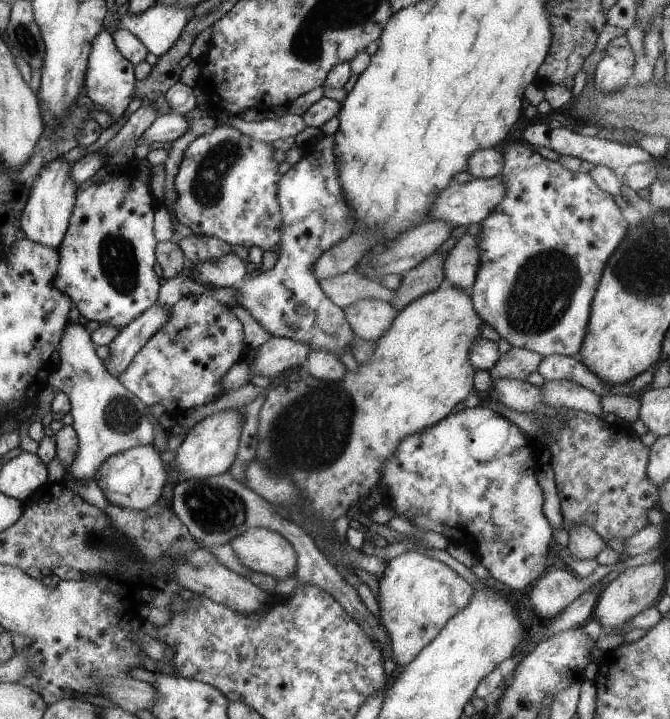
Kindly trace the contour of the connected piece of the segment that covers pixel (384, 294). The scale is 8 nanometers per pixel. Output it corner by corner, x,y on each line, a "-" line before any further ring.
354,271
323,278
317,281
317,285
323,295
341,309
359,298
375,298
387,303
393,298
393,290
380,286
376,280
362,278

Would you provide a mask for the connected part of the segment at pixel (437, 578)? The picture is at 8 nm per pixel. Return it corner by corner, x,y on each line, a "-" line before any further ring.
405,552
387,561
378,583
380,623
389,636
392,660
400,668
409,664
421,648
435,638
447,620
469,604
474,592
451,568
417,552

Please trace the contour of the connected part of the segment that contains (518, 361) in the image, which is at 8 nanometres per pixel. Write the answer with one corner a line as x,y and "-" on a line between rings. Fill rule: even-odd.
512,347
489,368
492,378
509,378
510,380
524,381
525,376
537,371
537,366
542,360
533,352

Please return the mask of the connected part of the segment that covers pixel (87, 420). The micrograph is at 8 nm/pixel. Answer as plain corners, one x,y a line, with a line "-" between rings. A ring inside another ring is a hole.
68,321
65,324
56,352
59,352
60,361
48,376
46,386
67,394
71,426
77,436
73,460
64,468
67,476
73,480
93,480
95,470
109,456
129,448
152,445
155,421
149,408
105,370
83,322
71,324

